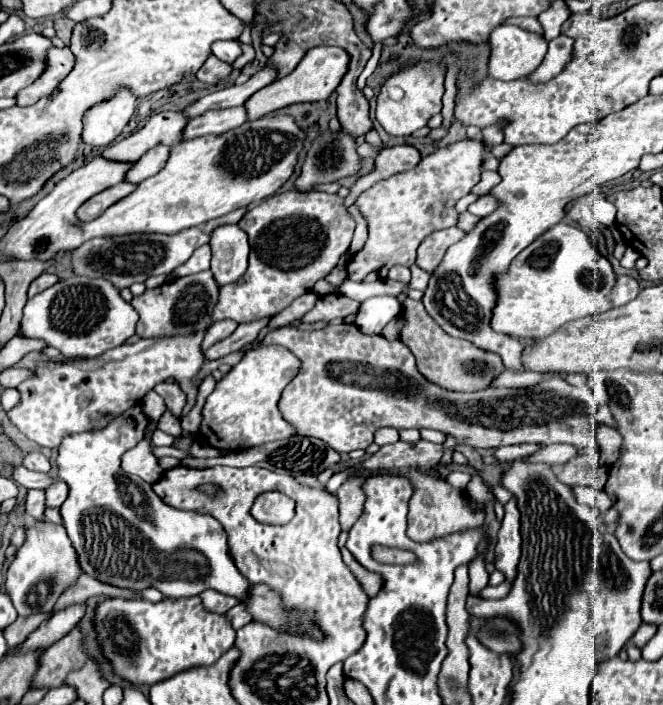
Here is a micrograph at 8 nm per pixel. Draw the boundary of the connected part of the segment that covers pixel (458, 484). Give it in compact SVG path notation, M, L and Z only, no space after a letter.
M452 471L448 477L446 477L446 481L452 485L452 487L456 487L456 489L466 489L466 485L468 485L468 481L472 479L472 475L470 473L462 473L462 471Z

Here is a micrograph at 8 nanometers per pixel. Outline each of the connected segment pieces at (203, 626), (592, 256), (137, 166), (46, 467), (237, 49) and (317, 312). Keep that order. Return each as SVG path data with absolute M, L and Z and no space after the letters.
M200 597L192 599L164 599L160 603L150 603L142 599L108 599L102 601L96 609L96 631L98 631L98 643L104 651L104 655L112 661L116 675L128 679L134 685L154 685L158 681L164 681L180 671L186 671L190 667L200 665L212 665L216 663L222 653L226 653L236 639L236 631L226 615L206 613Z
M558 223L528 245L512 261L508 273L496 281L500 301L494 307L492 329L520 339L550 335L568 321L612 309L610 291L614 283L616 273L610 261L598 253L588 235L574 225Z
M154 147L154 149L150 149L140 161L134 163L134 167L126 175L126 181L140 183L140 181L156 175L166 165L168 155L170 155L170 147Z
M28 453L22 465L26 469L30 469L30 471L40 471L40 473L48 473L50 471L50 461L42 453Z
M216 41L212 45L212 55L216 55L226 63L234 63L236 57L242 55L242 47L238 41Z
M330 293L324 297L318 297L316 305L300 319L300 323L316 323L316 321L330 321L330 319L342 319L358 309L358 303L348 299L342 293Z

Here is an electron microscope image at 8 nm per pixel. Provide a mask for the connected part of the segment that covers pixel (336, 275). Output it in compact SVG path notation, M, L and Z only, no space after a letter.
M347 251L345 254L343 254L338 265L325 278L328 282L330 282L336 287L339 287L345 279L346 276L345 265L346 262L348 261L347 256L349 256L349 254L351 254L350 251Z

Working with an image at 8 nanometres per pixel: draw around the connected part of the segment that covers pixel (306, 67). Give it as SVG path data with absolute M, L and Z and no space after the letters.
M316 47L316 49L310 49L290 75L286 75L282 79L276 79L268 87L256 91L248 99L248 103L244 103L246 109L248 109L248 119L260 119L260 117L264 117L272 111L278 111L282 107L294 105L294 103L328 99L332 95L332 91L340 85L342 77L346 75L348 63L350 63L350 55L342 47Z

